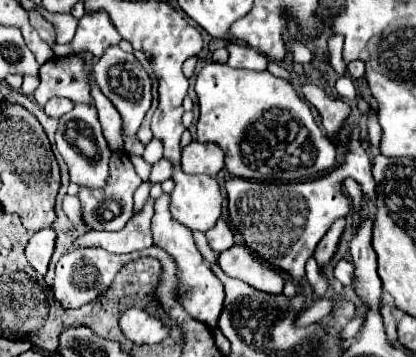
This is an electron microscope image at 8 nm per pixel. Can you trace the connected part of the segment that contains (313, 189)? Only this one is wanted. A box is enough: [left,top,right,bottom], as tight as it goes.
[224,126,376,284]

